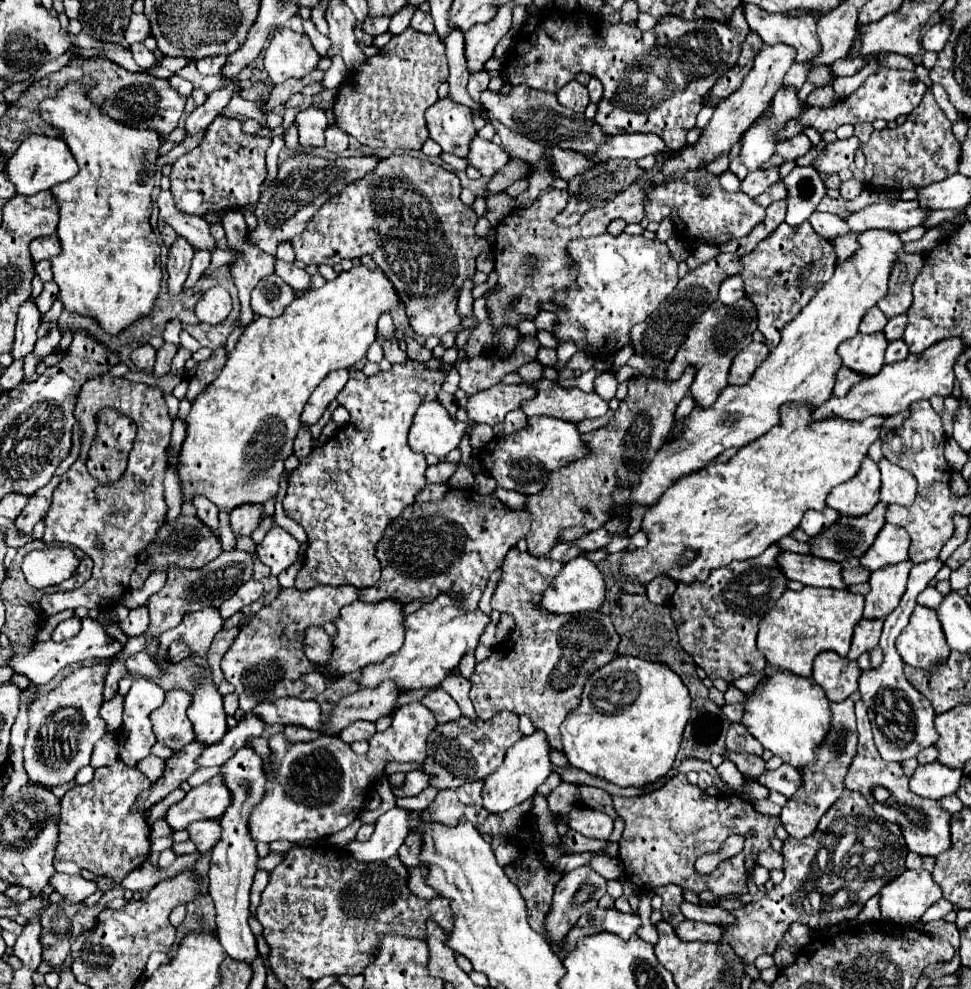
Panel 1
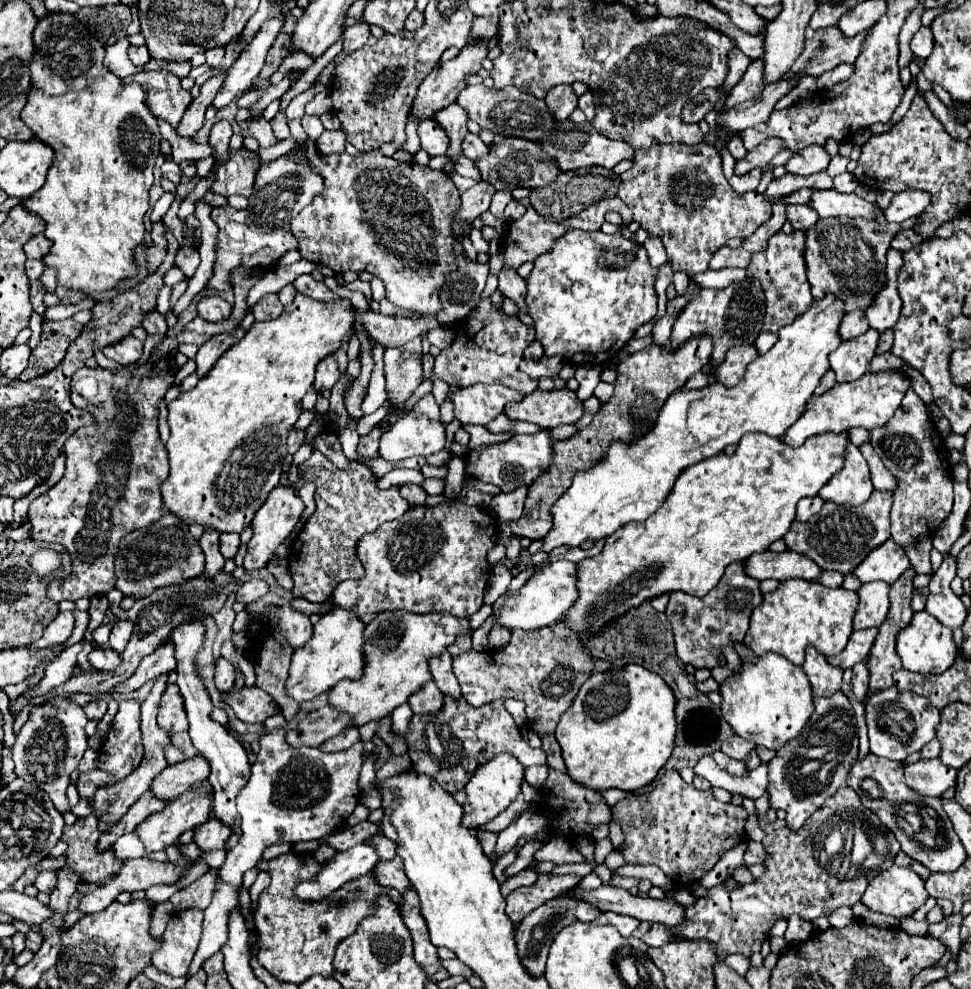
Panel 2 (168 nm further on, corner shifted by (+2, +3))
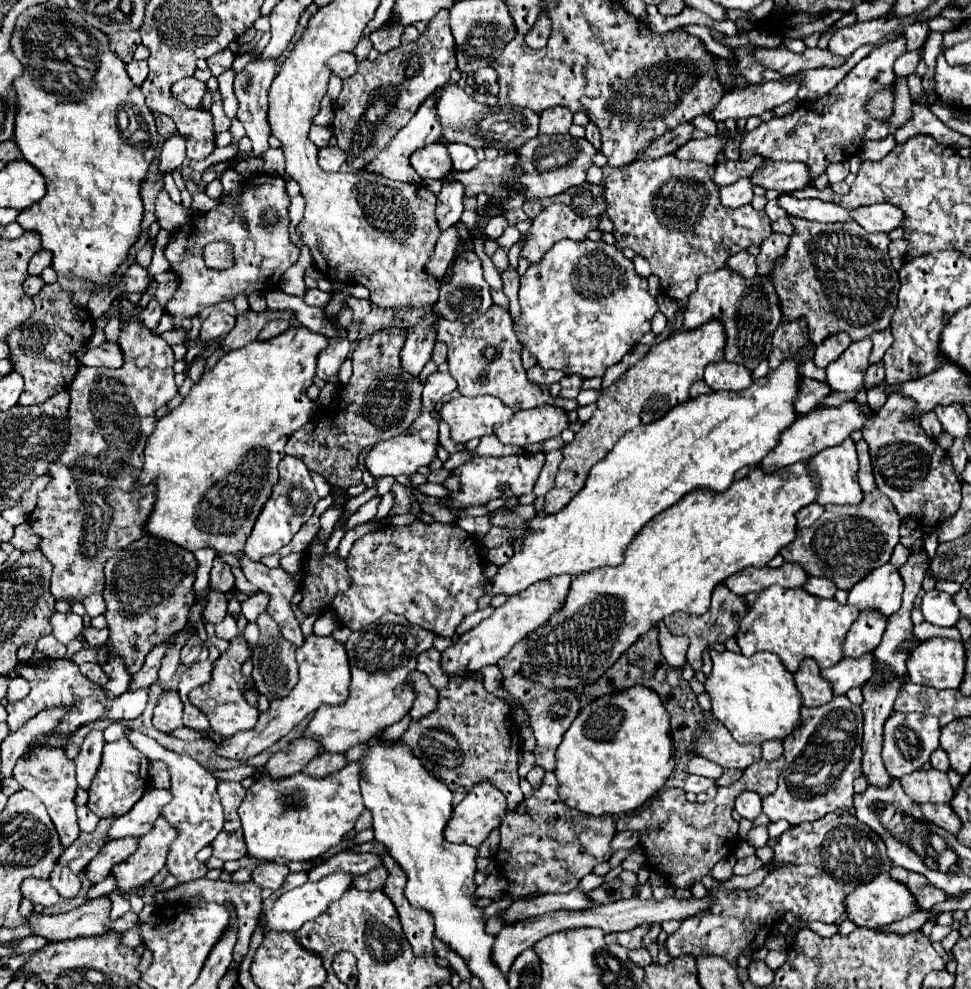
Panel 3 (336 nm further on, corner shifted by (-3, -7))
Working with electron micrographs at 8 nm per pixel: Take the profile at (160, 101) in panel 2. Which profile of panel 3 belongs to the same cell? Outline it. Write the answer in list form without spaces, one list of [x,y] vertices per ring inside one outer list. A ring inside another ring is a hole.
[[[182,78],[172,84],[172,96],[190,108],[200,108],[200,100],[204,92],[206,92],[206,84],[194,78]]]

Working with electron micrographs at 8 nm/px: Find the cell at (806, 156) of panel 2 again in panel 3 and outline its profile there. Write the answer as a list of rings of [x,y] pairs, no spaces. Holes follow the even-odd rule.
[[[766,160],[766,164],[762,164],[758,172],[754,172],[752,180],[756,186],[764,186],[766,190],[776,190],[778,194],[802,190],[812,184],[810,166],[804,162]]]

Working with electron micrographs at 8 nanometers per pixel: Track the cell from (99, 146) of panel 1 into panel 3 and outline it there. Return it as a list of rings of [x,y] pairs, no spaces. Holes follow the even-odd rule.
[[[46,2],[46,4],[38,4],[38,6],[32,6],[32,8],[24,10],[18,16],[10,46],[14,48],[18,60],[22,60],[22,64],[26,68],[26,72],[20,78],[14,80],[14,88],[16,88],[16,94],[18,94],[18,114],[16,114],[16,126],[14,126],[14,142],[20,148],[22,156],[34,168],[38,168],[42,172],[42,176],[46,180],[46,188],[48,188],[46,196],[38,204],[32,204],[30,208],[22,210],[16,220],[24,230],[32,228],[32,230],[40,232],[42,248],[50,250],[54,254],[52,268],[58,274],[76,276],[80,280],[86,280],[86,282],[92,282],[92,284],[98,284],[98,286],[106,286],[106,284],[110,284],[114,280],[114,274],[116,274],[118,266],[126,262],[130,248],[134,246],[134,242],[142,234],[144,204],[142,204],[142,196],[140,196],[140,186],[142,186],[142,182],[144,182],[144,178],[148,174],[148,168],[150,168],[150,164],[154,160],[154,154],[156,154],[156,148],[158,148],[158,132],[156,132],[154,116],[146,108],[142,90],[138,86],[134,86],[130,76],[126,74],[124,62],[110,50],[108,36],[102,34],[98,28],[90,26],[78,12],[74,12],[74,10],[66,8],[66,6],[60,8],[60,6],[52,4],[52,2]]]

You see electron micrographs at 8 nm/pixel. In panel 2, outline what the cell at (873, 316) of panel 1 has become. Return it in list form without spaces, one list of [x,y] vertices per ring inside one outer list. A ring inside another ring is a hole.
[[[861,310],[849,312],[841,318],[841,326],[839,326],[841,340],[851,340],[851,338],[855,338],[867,330],[869,330],[869,324],[865,322],[865,314]]]

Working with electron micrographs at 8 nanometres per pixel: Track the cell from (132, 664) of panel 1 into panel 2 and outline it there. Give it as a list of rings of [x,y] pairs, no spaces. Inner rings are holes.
[[[91,650],[87,656],[93,670],[115,670],[121,664],[121,656],[113,650]]]

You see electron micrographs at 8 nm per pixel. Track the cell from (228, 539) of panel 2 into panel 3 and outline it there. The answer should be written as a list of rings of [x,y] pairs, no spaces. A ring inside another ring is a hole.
[[[216,556],[216,560],[214,560],[212,572],[210,572],[210,584],[212,584],[210,588],[220,590],[220,592],[230,592],[234,588],[232,568],[220,556]]]

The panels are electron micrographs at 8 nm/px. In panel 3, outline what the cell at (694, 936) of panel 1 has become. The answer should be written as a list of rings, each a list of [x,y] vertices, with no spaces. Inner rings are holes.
[[[638,948],[638,950],[630,950],[630,960],[634,960],[638,966],[648,966],[652,962],[652,956],[646,948]]]

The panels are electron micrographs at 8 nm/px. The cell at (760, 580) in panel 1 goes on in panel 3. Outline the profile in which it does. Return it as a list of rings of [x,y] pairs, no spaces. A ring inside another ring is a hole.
[[[718,584],[718,588],[714,588],[712,594],[712,606],[708,608],[708,612],[704,614],[686,614],[686,612],[674,612],[670,616],[666,616],[664,624],[666,628],[674,634],[674,636],[686,636],[690,640],[690,648],[688,648],[688,664],[700,672],[702,670],[702,654],[710,648],[710,644],[724,644],[728,638],[734,638],[738,634],[740,628],[740,620],[742,616],[746,616],[750,610],[750,604],[746,602],[744,596],[736,596],[734,592],[730,592],[726,588],[726,584]]]

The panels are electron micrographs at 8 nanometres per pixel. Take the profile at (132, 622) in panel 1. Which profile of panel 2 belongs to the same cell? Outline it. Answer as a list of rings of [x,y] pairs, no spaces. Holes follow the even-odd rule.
[[[119,620],[113,628],[111,628],[111,638],[109,638],[109,648],[111,650],[117,650],[117,652],[123,652],[129,638],[131,638],[131,630],[133,630],[133,624],[129,620]]]

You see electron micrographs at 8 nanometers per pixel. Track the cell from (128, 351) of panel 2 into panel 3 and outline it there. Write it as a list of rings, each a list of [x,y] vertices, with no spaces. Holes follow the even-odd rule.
[[[104,342],[98,348],[88,350],[80,356],[82,366],[106,366],[106,368],[122,368],[124,366],[124,354],[122,348],[114,342]]]

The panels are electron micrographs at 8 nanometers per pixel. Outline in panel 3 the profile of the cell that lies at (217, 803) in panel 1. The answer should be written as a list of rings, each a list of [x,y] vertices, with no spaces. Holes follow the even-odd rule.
[[[160,816],[158,824],[154,824],[154,828],[140,838],[138,850],[112,868],[118,892],[128,894],[130,888],[150,882],[152,876],[166,866],[168,848],[176,838],[178,830]]]

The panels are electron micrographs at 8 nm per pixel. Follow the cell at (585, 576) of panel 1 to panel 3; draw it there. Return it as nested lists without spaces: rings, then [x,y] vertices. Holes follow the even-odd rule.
[[[552,576],[532,584],[530,588],[522,590],[516,596],[510,596],[506,604],[496,608],[490,618],[482,620],[470,632],[462,634],[454,646],[442,652],[442,666],[446,668],[446,672],[450,676],[458,676],[462,672],[478,672],[484,666],[496,664],[502,656],[506,656],[512,650],[512,646],[528,638],[528,634],[532,634],[536,628],[544,626],[550,620],[550,616],[564,606],[566,596],[570,592],[570,584],[572,584],[570,576]]]

